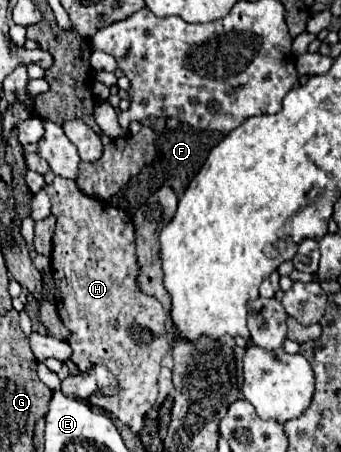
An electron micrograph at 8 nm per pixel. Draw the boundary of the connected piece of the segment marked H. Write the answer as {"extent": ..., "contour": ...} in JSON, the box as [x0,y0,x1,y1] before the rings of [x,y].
{"extent":[45,177,171,433],"contour":[[[55,177],[53,183],[45,185],[45,191],[51,199],[51,213],[57,217],[51,271],[55,281],[55,303],[59,309],[59,317],[63,325],[71,331],[71,339],[67,341],[73,349],[71,361],[79,367],[81,373],[87,373],[95,363],[101,363],[117,377],[117,395],[93,394],[88,401],[109,413],[111,417],[123,421],[133,433],[139,433],[143,417],[157,399],[157,379],[161,373],[161,361],[169,355],[171,343],[167,333],[165,309],[155,297],[145,295],[137,285],[139,265],[135,253],[133,221],[125,211],[81,193],[73,179]]]}

